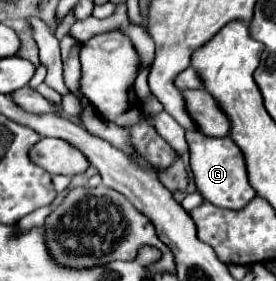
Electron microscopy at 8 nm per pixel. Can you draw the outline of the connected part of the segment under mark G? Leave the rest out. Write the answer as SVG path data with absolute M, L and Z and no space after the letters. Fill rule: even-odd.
M191 135L187 143L191 149L193 179L195 179L197 191L203 195L205 201L215 203L215 207L221 207L221 209L241 209L255 197L255 191L247 181L243 153L229 137Z

